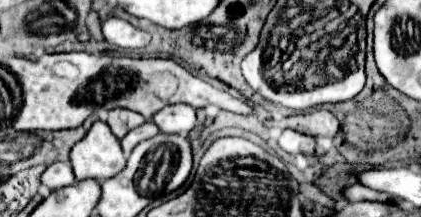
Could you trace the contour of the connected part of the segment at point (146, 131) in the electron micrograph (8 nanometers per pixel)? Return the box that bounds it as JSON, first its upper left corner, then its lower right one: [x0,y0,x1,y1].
[121,121,159,157]

